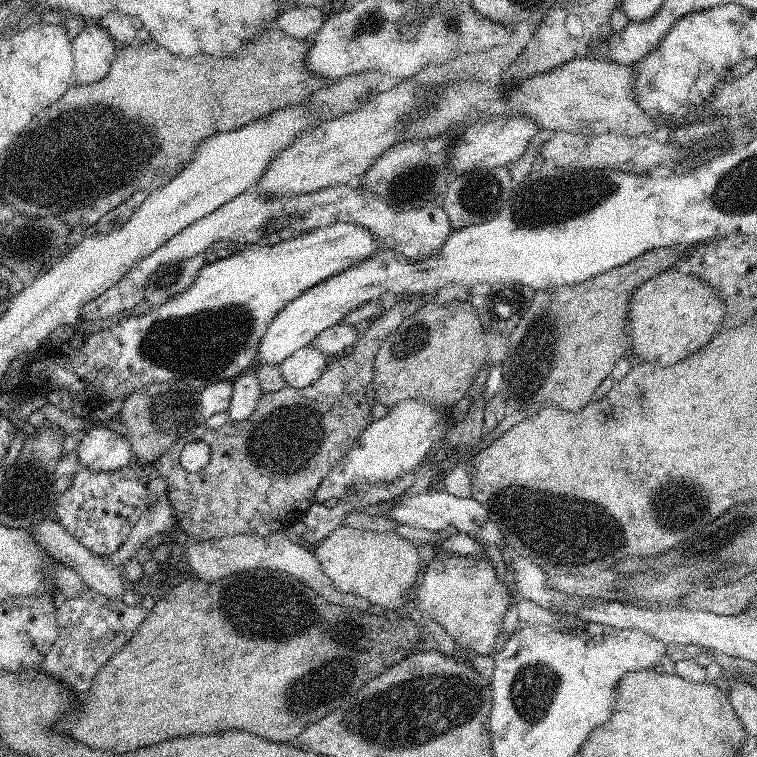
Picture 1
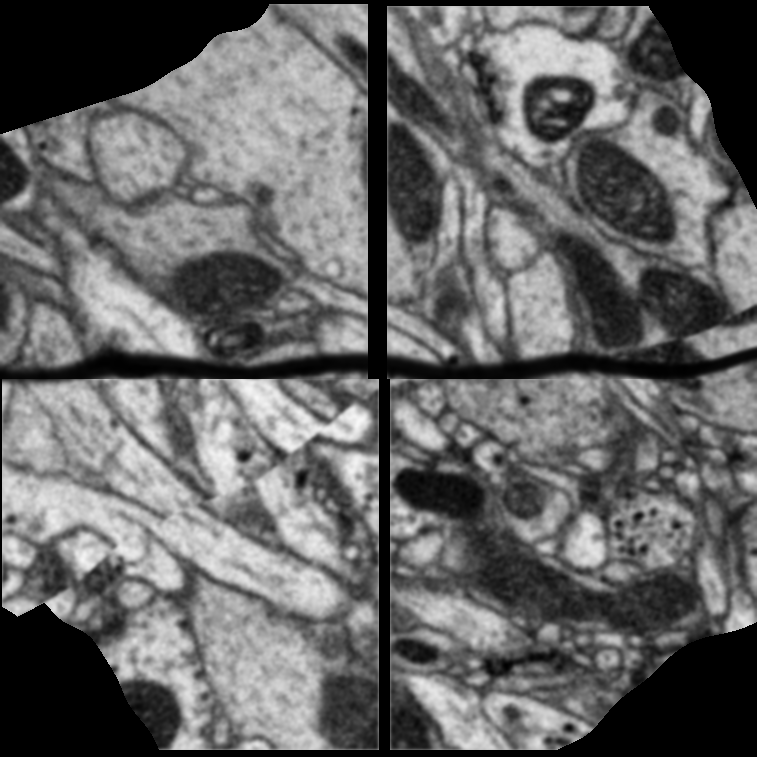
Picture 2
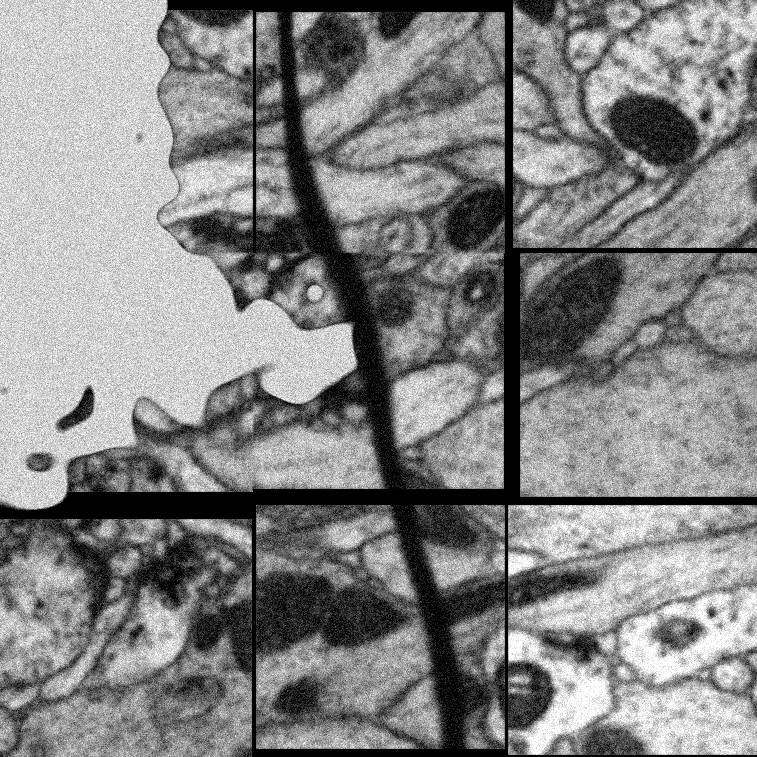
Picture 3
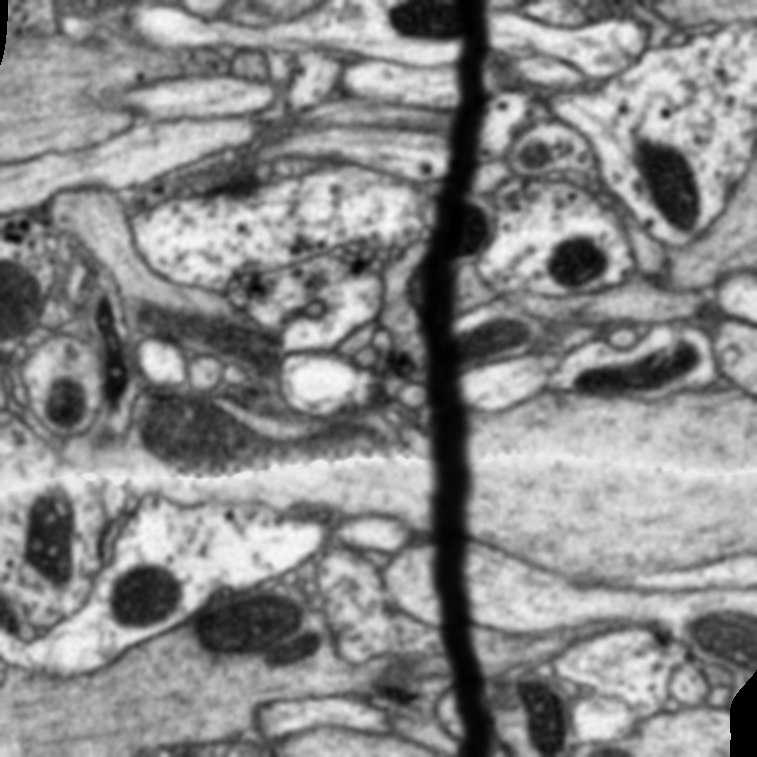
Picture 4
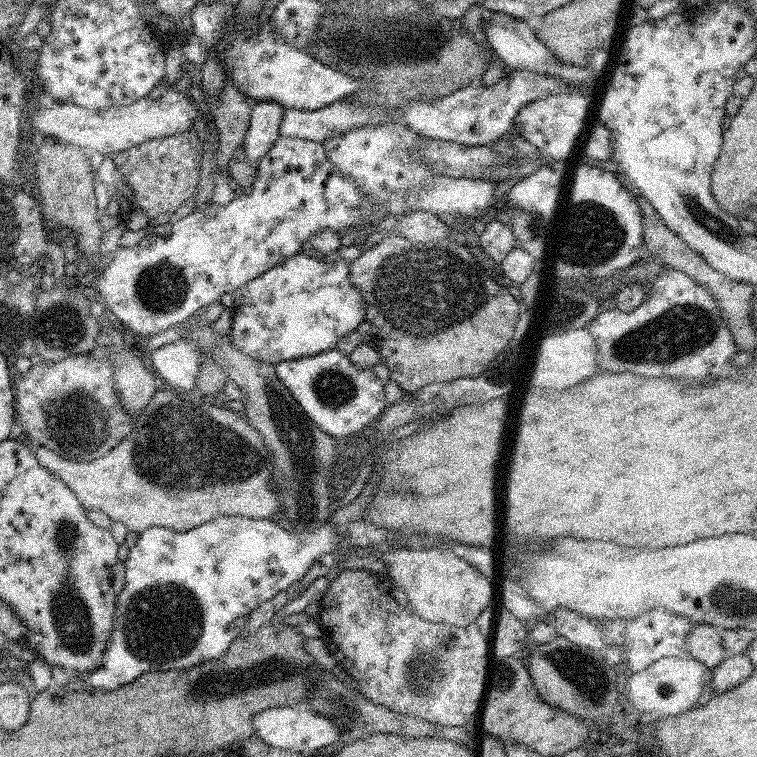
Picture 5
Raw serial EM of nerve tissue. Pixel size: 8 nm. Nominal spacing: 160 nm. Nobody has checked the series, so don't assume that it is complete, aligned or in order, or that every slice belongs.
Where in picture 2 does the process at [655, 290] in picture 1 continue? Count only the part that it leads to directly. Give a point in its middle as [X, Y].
[132, 156]

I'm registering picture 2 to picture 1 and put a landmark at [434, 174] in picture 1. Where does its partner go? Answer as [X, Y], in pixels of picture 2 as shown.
[157, 410]

